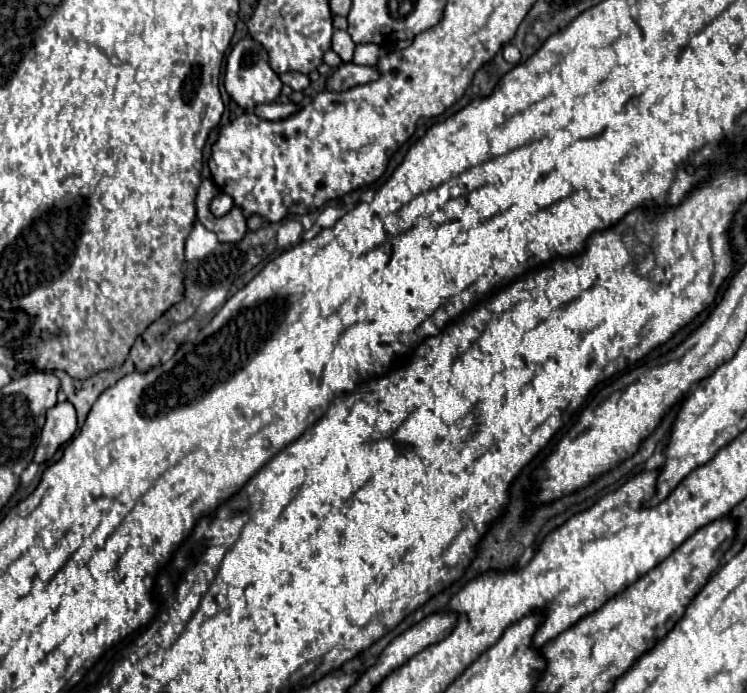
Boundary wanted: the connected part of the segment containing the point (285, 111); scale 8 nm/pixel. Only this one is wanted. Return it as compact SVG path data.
M272 102L272 104L260 104L254 112L262 120L282 120L282 118L288 118L290 114L294 114L296 110L298 110L298 106L292 102L288 102L288 104Z

